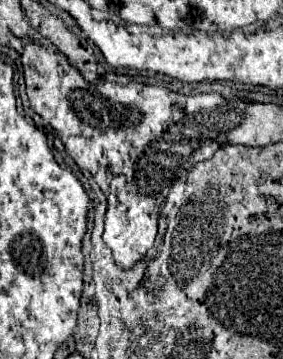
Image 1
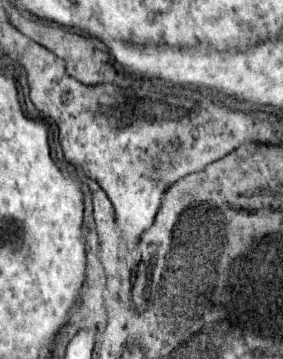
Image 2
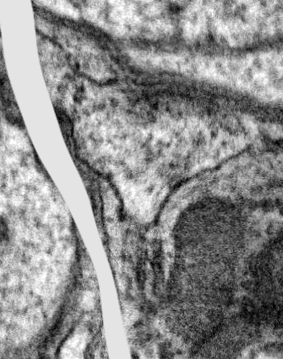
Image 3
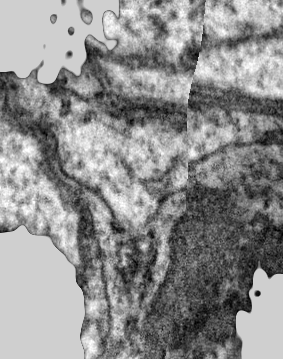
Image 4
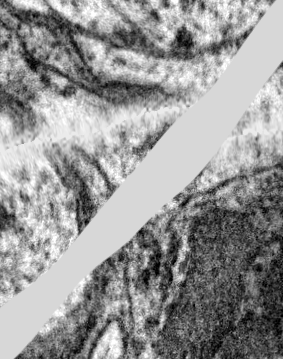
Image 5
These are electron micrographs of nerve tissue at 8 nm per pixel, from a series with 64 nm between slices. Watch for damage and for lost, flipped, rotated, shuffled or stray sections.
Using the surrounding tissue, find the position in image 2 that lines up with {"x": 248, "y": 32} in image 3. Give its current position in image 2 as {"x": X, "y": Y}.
{"x": 238, "y": 34}

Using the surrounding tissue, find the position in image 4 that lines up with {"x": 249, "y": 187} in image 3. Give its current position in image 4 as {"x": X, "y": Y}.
{"x": 236, "y": 178}

